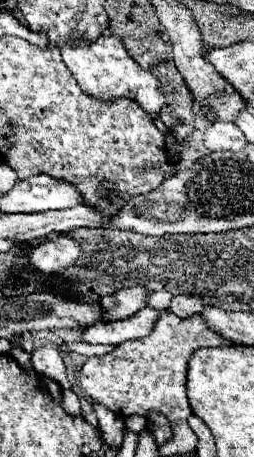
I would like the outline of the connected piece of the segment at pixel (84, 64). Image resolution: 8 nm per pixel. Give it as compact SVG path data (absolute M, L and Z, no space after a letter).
M113 35L99 37L93 45L75 45L73 39L61 49L63 61L67 63L69 71L77 79L79 87L101 101L115 101L115 99L133 99L141 105L141 109L147 113L149 121L159 119L159 111L163 107L163 93L159 91L157 79L141 69L125 51L121 39Z

